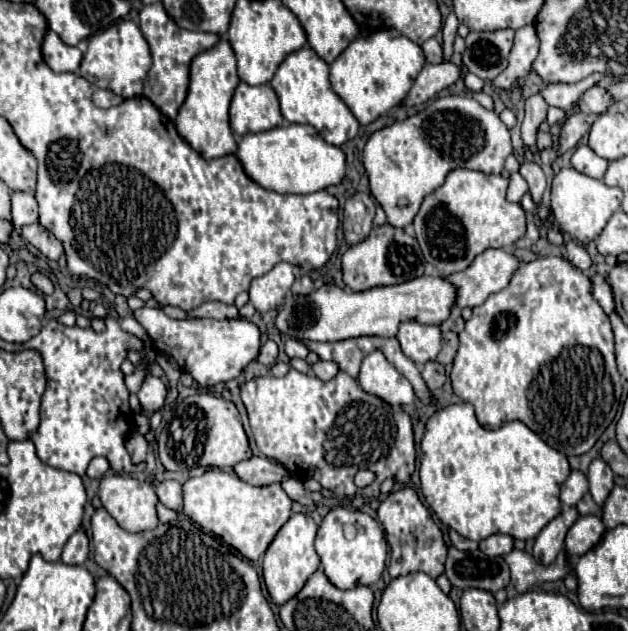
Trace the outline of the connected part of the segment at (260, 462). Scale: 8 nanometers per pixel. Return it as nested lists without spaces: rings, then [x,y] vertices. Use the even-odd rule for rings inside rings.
[[[251,456],[249,460],[243,460],[239,464],[233,466],[235,474],[253,486],[267,486],[273,482],[283,482],[287,470],[277,464],[277,462],[269,462],[263,456]]]

